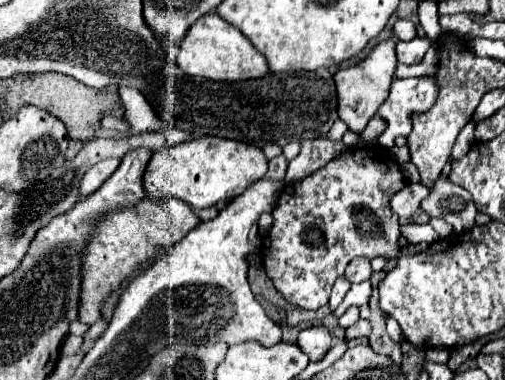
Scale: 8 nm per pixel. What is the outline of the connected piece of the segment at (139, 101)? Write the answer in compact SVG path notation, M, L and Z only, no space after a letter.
M119 87L119 97L125 107L125 119L129 121L131 135L151 133L151 131L163 131L163 121L155 115L147 99L141 95L139 89L133 87Z

